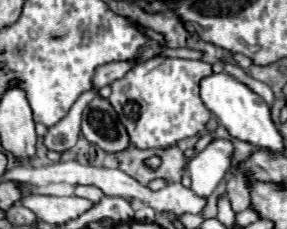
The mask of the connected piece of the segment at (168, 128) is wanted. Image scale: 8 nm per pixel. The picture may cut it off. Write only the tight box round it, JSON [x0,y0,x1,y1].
[108,57,212,149]

